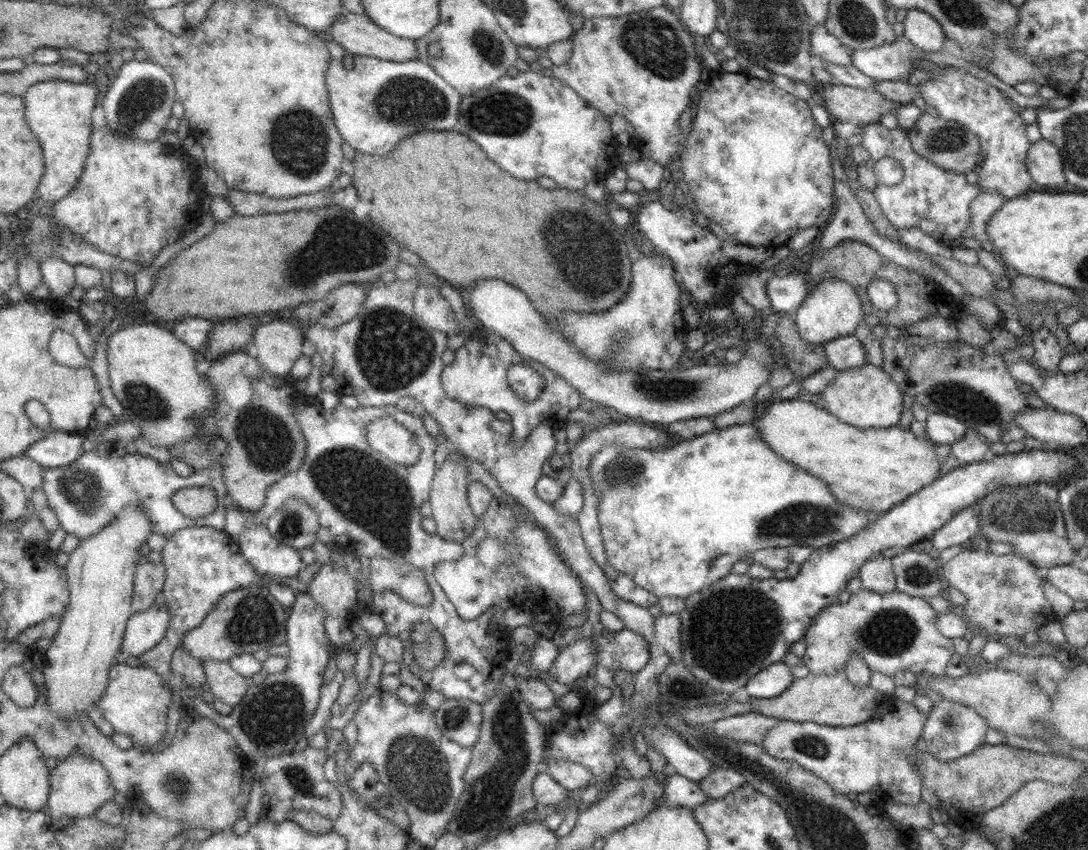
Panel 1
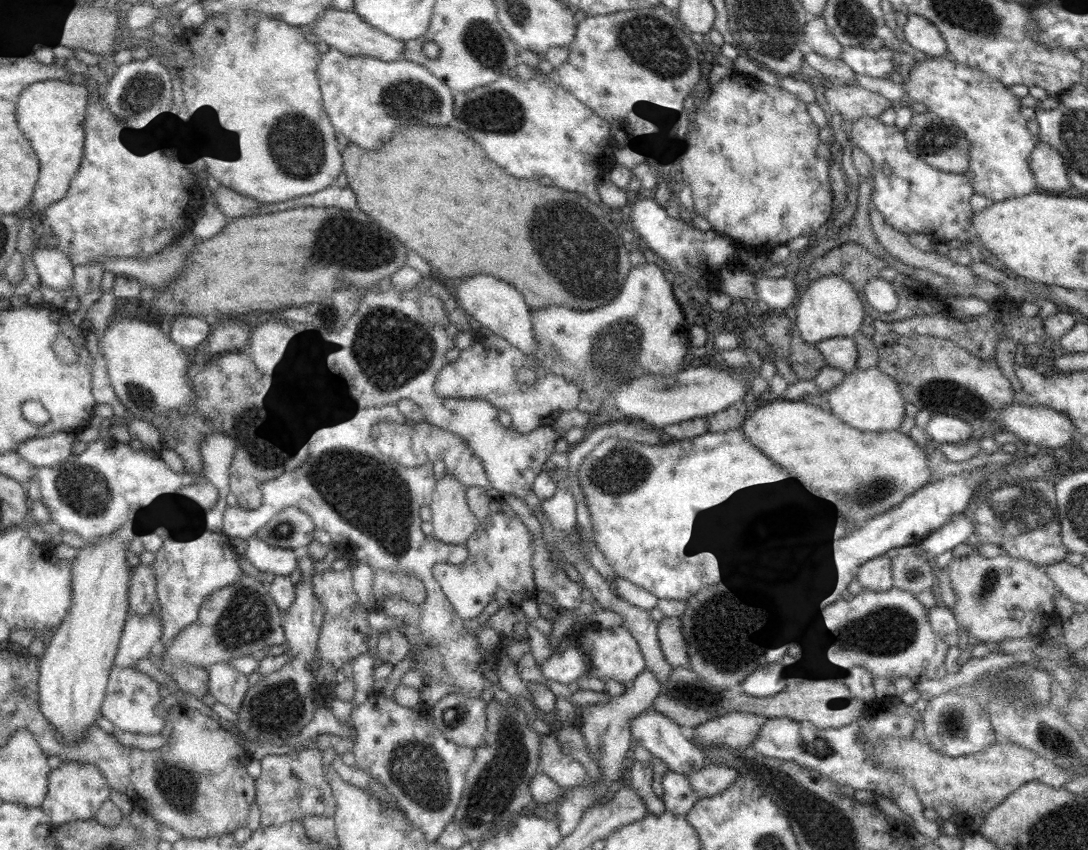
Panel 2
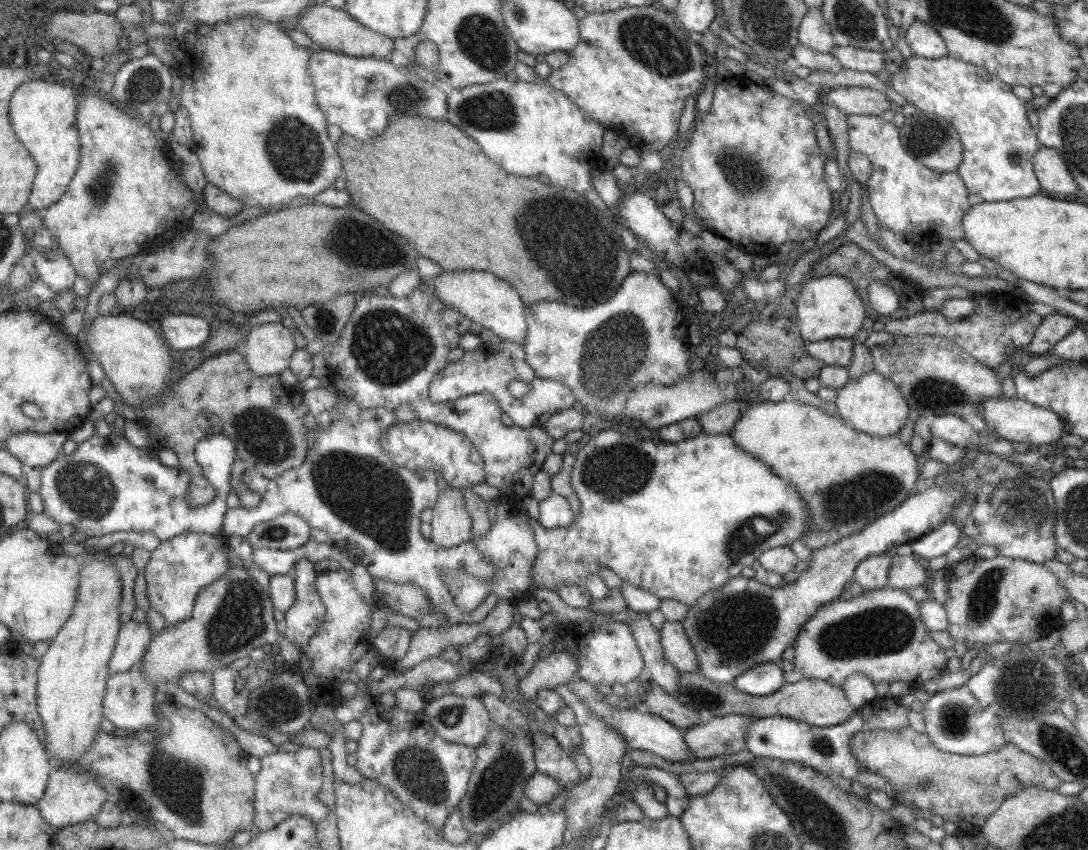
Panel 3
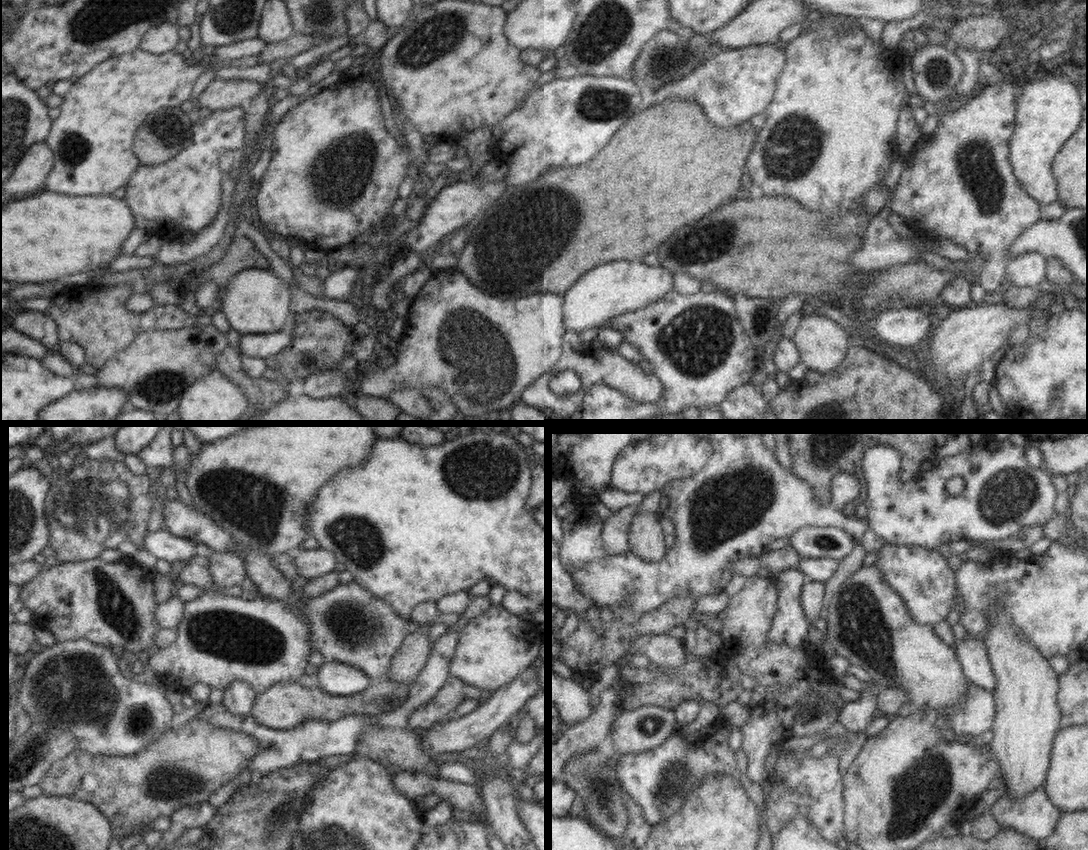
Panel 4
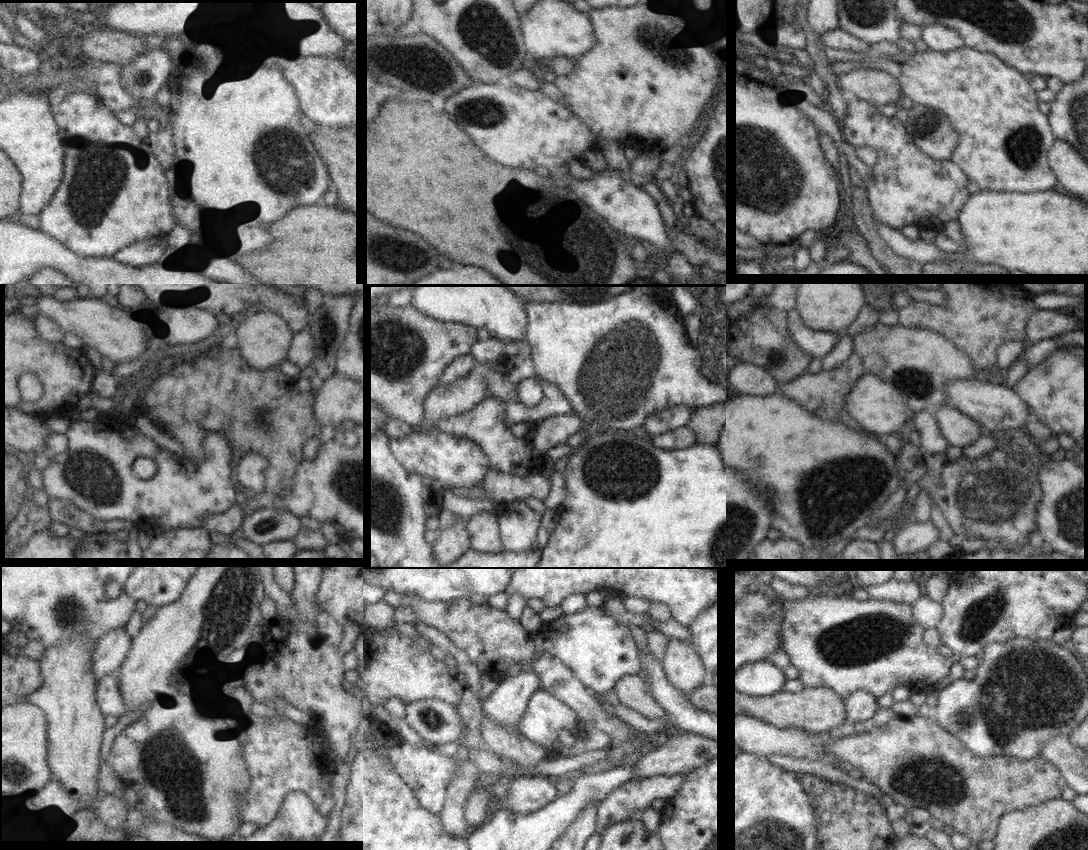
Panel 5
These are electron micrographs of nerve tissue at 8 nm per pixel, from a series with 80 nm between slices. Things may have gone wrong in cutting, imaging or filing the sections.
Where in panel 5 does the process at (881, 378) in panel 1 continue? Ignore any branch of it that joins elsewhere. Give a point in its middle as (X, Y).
(881, 409)

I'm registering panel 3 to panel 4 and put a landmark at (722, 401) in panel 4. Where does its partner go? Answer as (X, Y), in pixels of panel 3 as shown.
(362, 407)

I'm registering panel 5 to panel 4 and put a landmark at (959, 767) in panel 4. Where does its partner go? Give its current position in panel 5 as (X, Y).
(136, 750)

